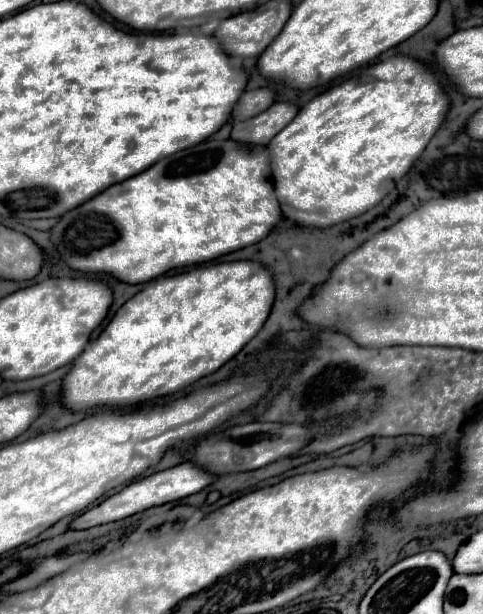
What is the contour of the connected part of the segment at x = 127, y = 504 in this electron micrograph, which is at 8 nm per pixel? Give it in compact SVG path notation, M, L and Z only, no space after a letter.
M181 463L181 465L175 465L171 469L165 469L165 471L149 475L149 477L143 477L139 481L131 481L131 485L125 485L123 489L119 489L119 493L107 497L97 507L87 509L87 513L81 513L79 517L75 517L69 523L69 529L89 529L89 527L95 527L95 525L101 525L101 523L117 521L117 519L129 517L133 513L145 511L145 509L149 509L153 505L163 505L163 503L177 501L177 499L183 499L187 495L193 495L193 493L205 489L207 485L211 485L213 481L215 481L213 475L205 473L203 469L195 467L193 463Z

